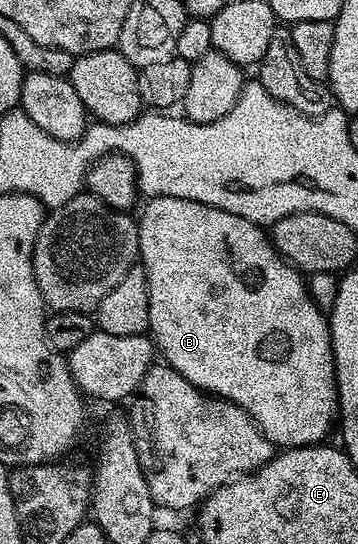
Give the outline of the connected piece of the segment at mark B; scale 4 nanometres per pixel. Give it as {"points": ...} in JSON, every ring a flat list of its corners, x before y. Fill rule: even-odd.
{"points":[[151,197,145,202,146,210,143,211,142,217,137,218,138,223,138,252,140,254,141,268,146,271,148,279,148,315,150,316,149,336,152,338,157,352,160,354,161,360,174,368,180,375,184,375,184,379,188,383,192,383,194,388,201,389,207,395,213,395,215,398,231,401,233,405,240,406,248,416,257,423,260,431,265,437,274,444,275,447,281,447,283,450,298,449,301,445,317,445,325,442,326,437,330,433,330,428,335,428,338,412,338,384,336,383,336,371,334,370,334,348,332,347,332,339,330,338,330,323,325,312,322,312,307,289,307,278,303,276,299,270,295,269,290,262,274,250,274,243,270,240,270,234,263,226,252,223,248,219,244,219,240,215,232,215,232,211,220,211,220,207,212,207,204,203,196,203,192,199,176,199,175,197]]}

